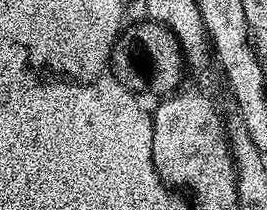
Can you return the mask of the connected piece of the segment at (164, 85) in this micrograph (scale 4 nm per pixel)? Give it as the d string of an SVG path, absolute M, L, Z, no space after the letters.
M142 19L134 25L126 24L113 49L109 53L108 64L113 65L112 76L130 91L149 88L153 93L168 95L182 88L181 81L187 74L185 57L181 54L175 35L158 21Z

